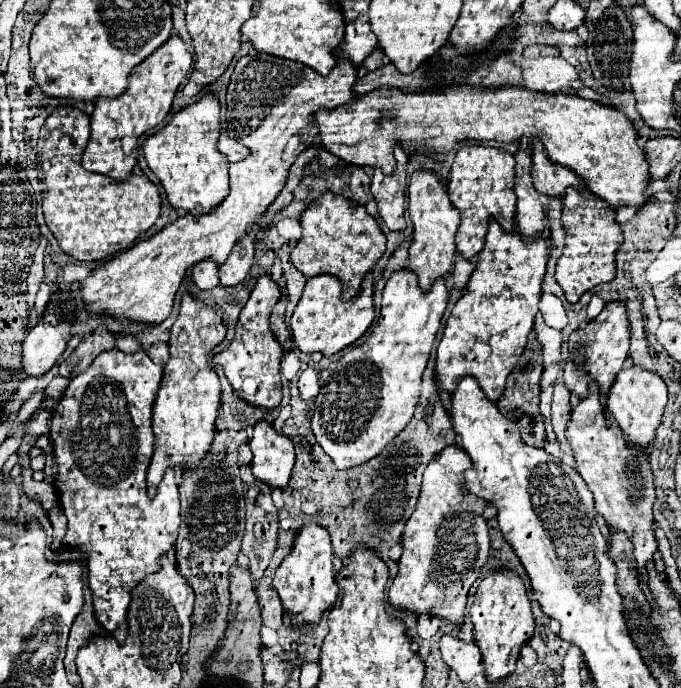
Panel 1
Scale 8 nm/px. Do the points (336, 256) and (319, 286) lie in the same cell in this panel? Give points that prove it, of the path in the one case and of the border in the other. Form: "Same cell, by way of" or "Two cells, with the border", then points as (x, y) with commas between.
Two cells, with the border (307, 279), (323, 274), (334, 275), (334, 277), (341, 281), (342, 301), (348, 302), (357, 295), (365, 276), (372, 272)

